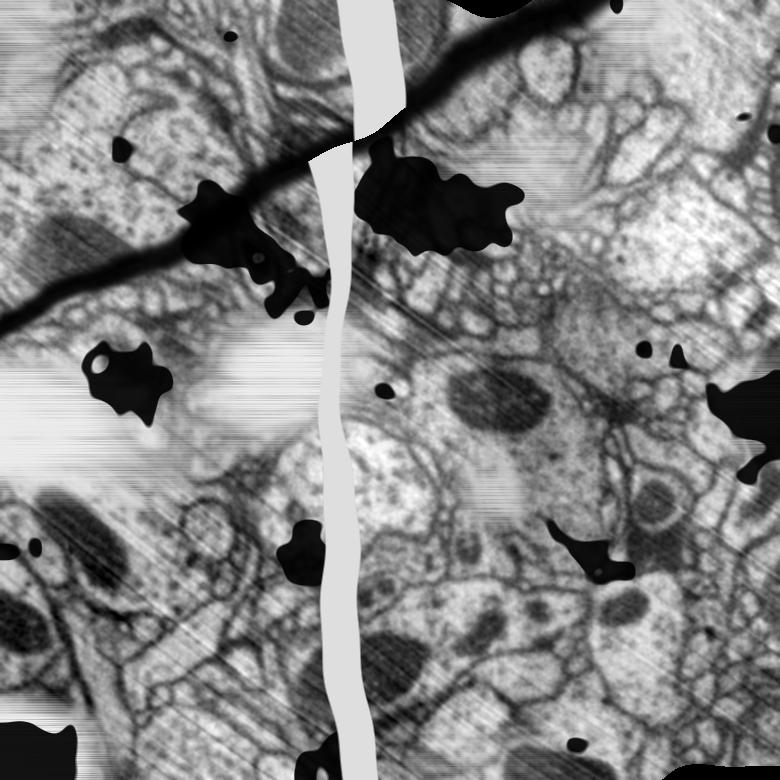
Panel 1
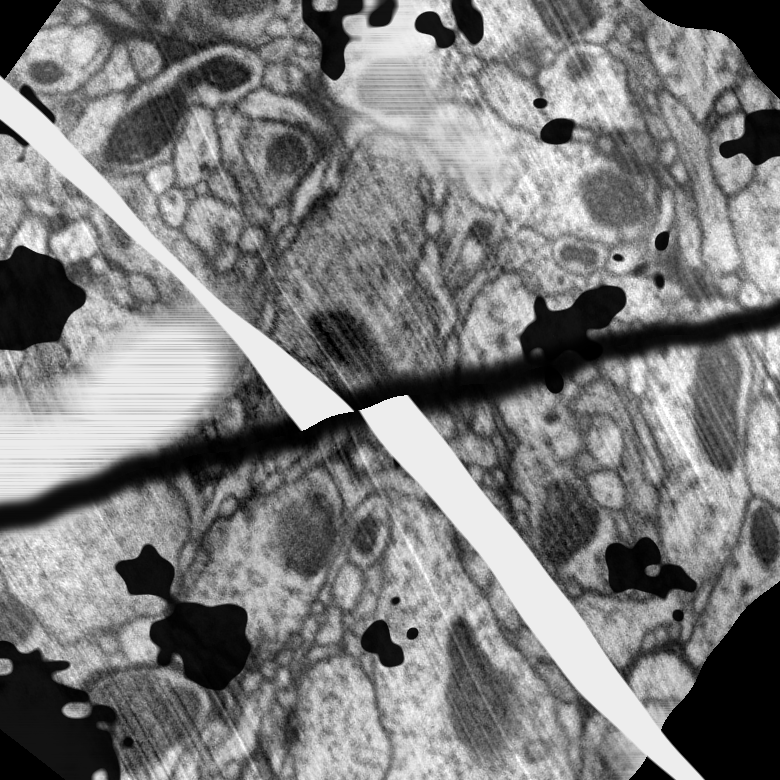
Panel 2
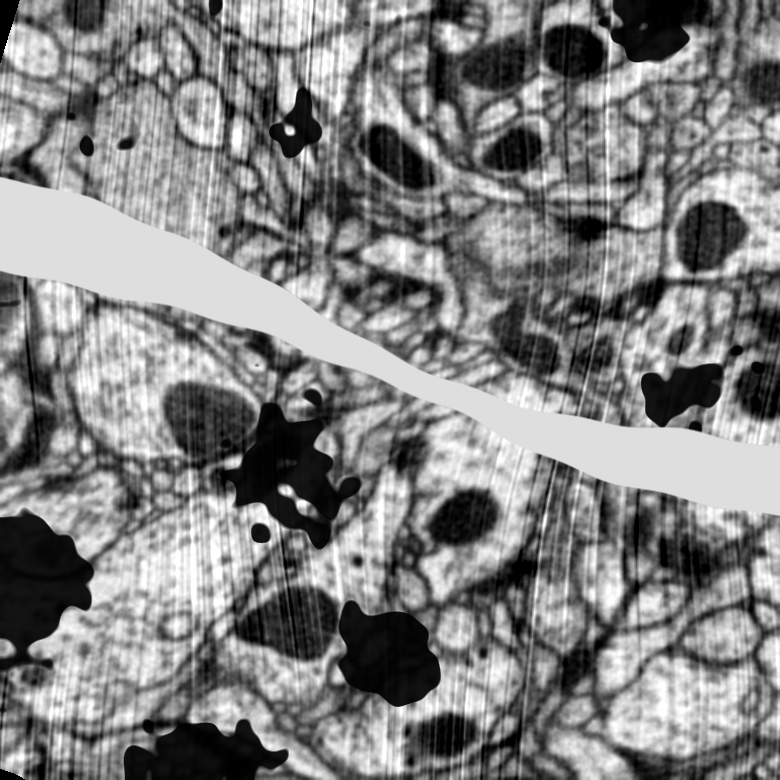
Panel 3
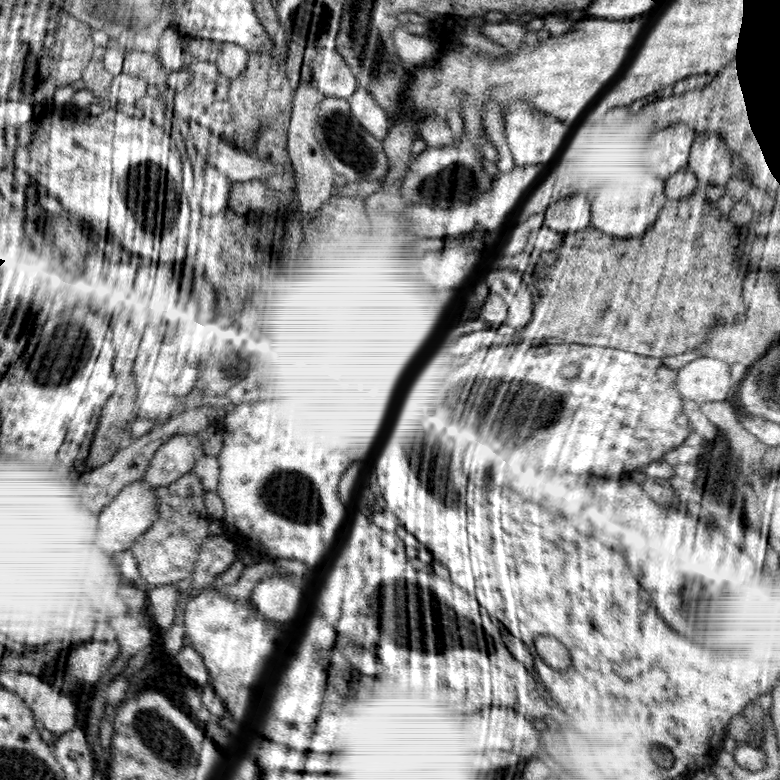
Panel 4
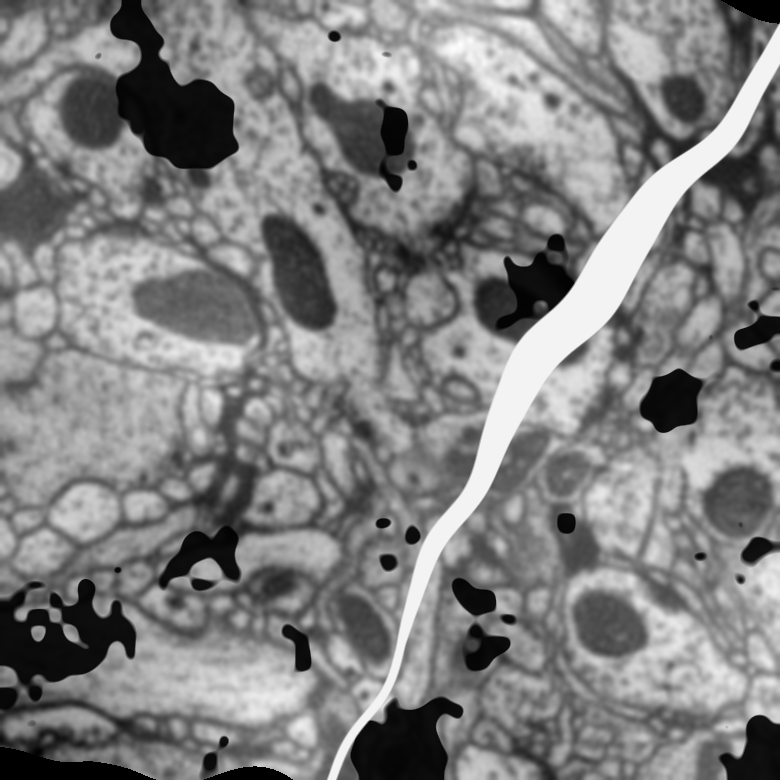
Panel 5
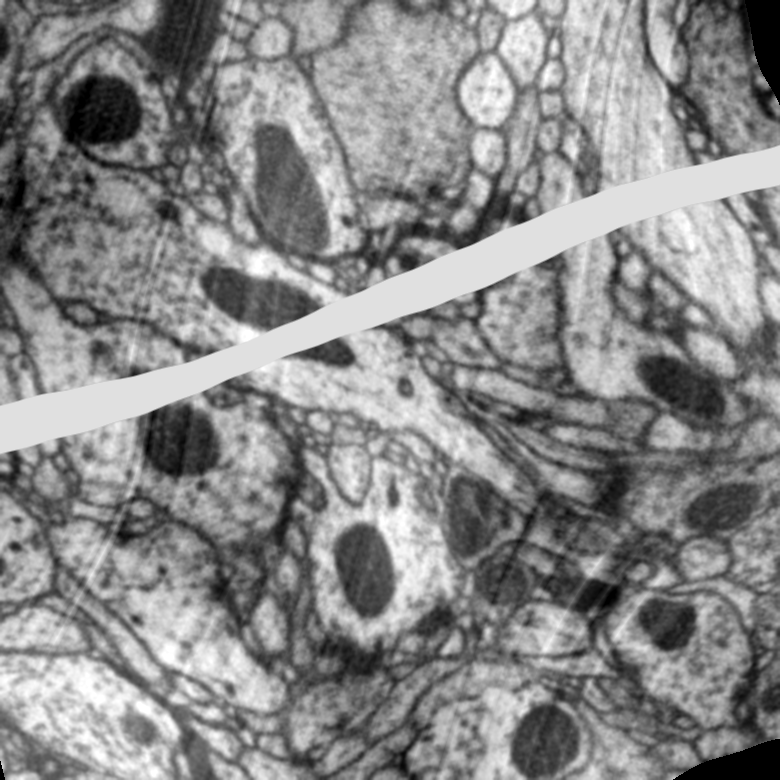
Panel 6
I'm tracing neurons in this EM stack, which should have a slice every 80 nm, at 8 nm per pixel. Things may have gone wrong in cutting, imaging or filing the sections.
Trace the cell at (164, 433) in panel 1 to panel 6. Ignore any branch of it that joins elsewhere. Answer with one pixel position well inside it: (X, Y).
(159, 582)

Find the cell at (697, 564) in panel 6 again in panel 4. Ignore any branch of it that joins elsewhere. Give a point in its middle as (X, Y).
(235, 165)

